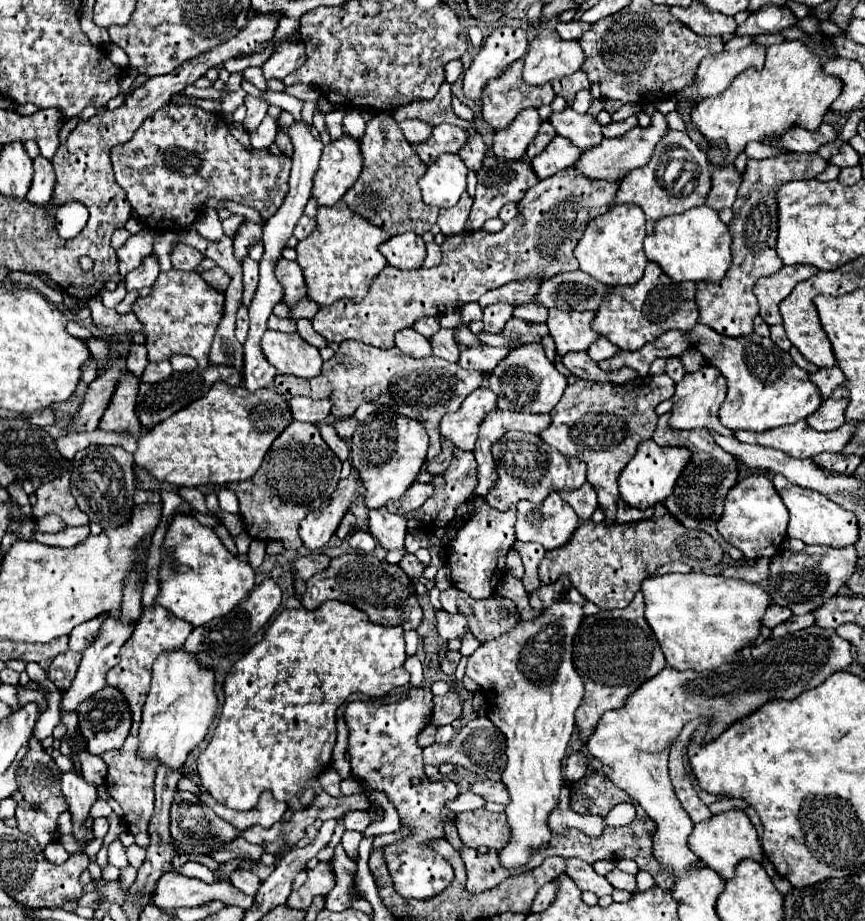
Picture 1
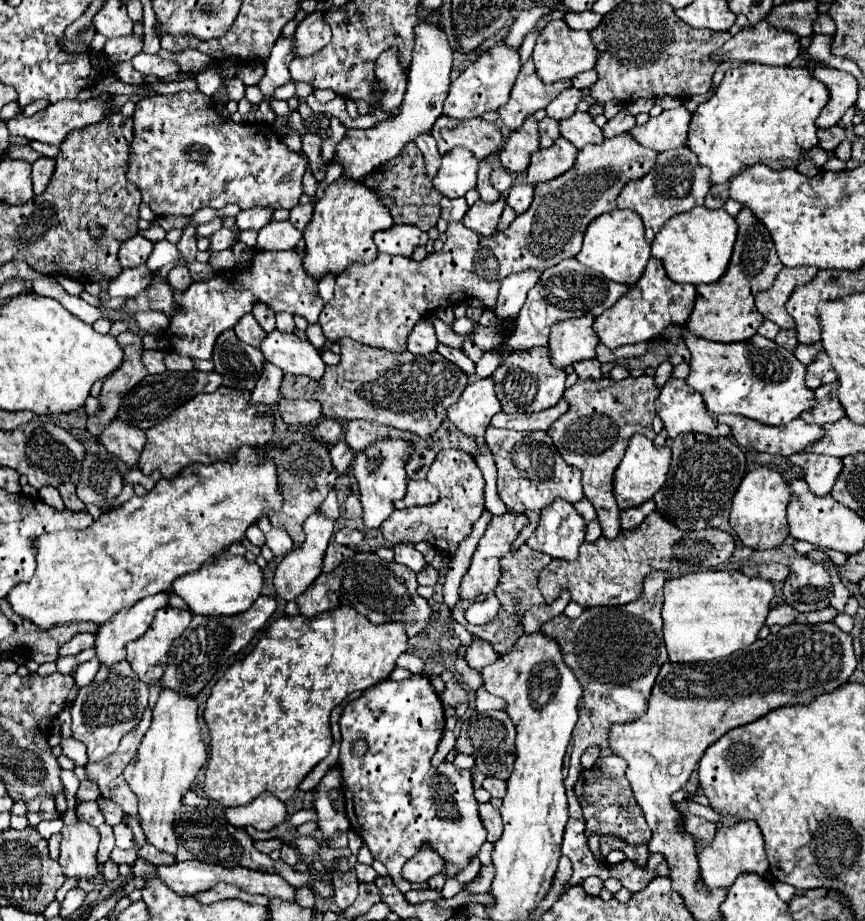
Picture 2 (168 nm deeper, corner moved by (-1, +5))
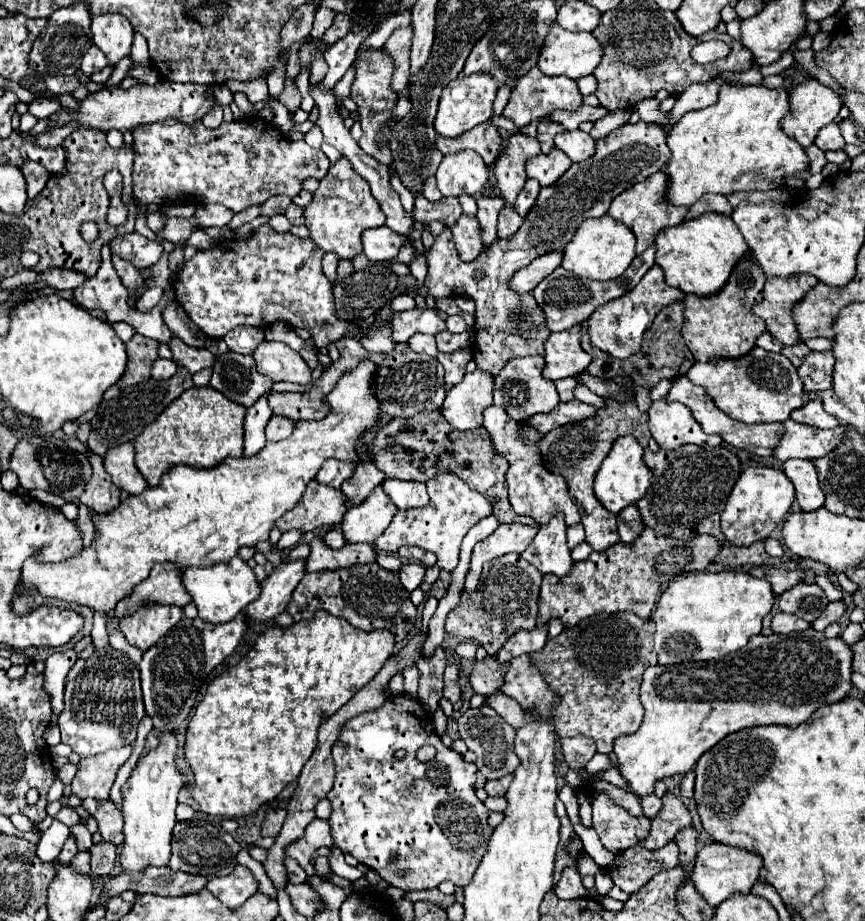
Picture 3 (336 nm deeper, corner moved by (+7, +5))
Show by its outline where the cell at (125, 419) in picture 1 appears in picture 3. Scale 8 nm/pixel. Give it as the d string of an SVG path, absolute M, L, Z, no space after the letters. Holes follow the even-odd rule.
M124 442L116 448L112 448L104 458L104 466L106 466L108 474L112 476L112 482L116 488L120 488L132 496L142 494L148 488L148 482L134 466L134 446L130 442Z

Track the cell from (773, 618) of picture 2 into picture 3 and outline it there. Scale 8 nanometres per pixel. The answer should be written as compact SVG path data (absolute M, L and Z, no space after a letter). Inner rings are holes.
M778 612L774 618L772 618L772 630L776 634L794 634L794 632L804 632L812 628L808 622L800 620L798 616L792 616L792 614L784 614L784 612Z

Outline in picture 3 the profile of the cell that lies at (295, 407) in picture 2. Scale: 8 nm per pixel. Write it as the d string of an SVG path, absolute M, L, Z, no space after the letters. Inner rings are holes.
M272 416L268 426L266 426L266 440L268 442L278 442L278 440L284 440L292 434L294 430L294 422L284 418L284 416Z

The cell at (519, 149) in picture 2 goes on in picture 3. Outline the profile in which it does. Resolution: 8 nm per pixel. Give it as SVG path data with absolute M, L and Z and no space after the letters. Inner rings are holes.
M512 134L504 152L496 160L492 172L496 178L496 188L500 190L506 204L514 204L520 188L524 188L528 176L524 164L528 158L540 154L540 142L524 134Z

